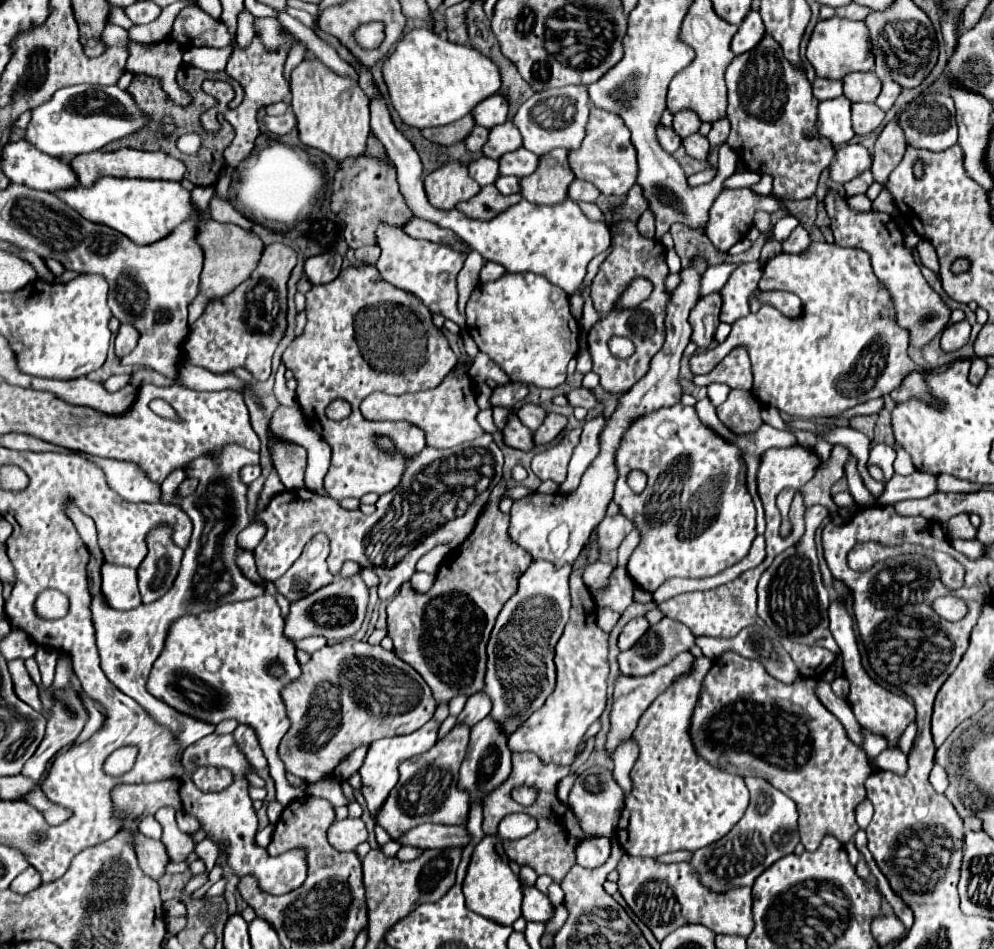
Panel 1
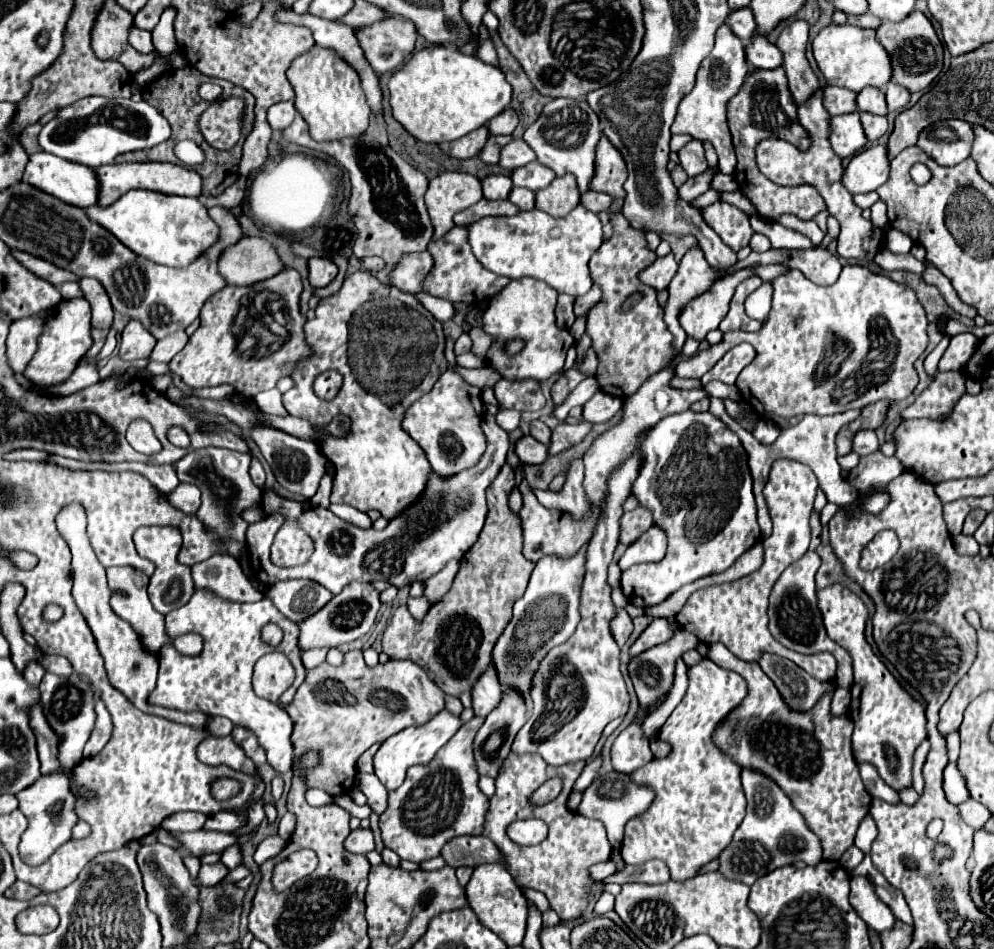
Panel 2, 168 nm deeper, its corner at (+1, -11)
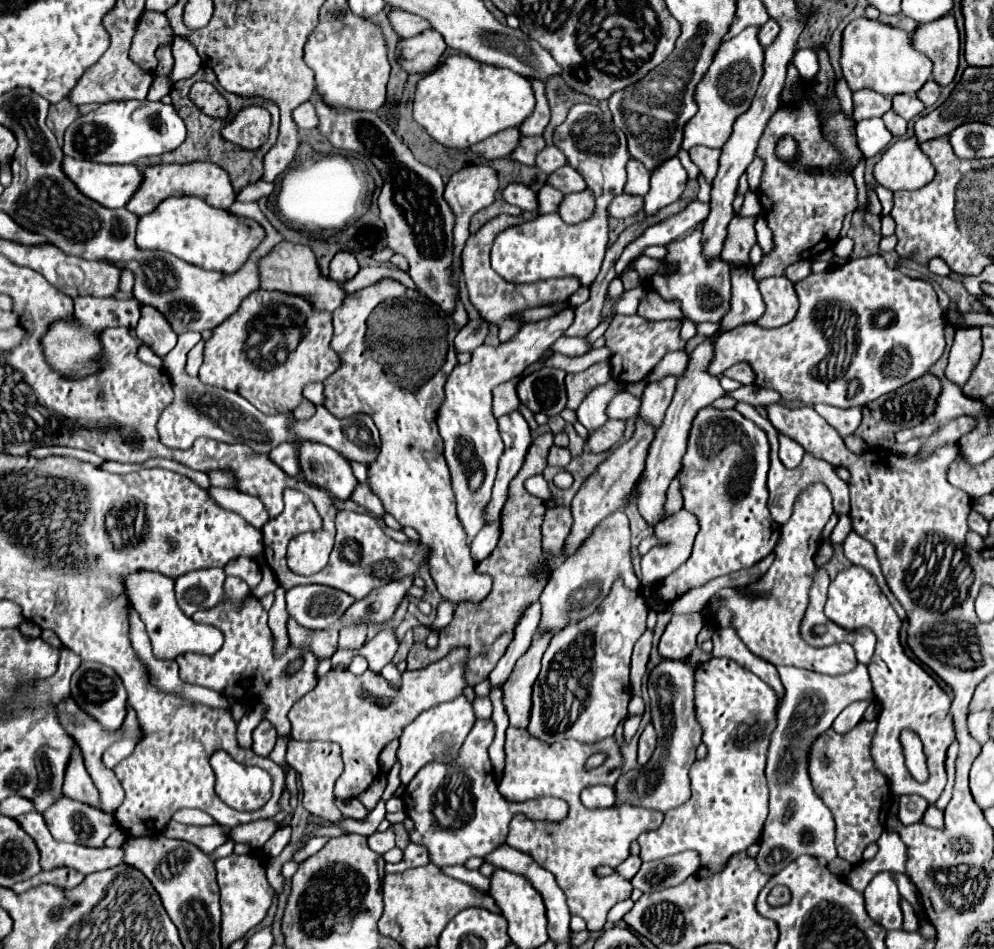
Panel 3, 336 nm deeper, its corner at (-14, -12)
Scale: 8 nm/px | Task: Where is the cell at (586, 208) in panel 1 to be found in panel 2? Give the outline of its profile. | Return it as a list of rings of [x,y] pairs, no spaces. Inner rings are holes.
[[[573,174],[557,176],[547,188],[535,192],[535,208],[549,216],[567,216],[579,204],[579,188]]]

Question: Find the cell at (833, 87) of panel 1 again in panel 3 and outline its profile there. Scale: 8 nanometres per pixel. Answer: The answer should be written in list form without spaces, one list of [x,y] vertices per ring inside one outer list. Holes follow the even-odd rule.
[[[856,91],[854,93],[854,119],[864,121],[872,117],[882,117],[892,109],[892,99],[878,95],[876,91]]]

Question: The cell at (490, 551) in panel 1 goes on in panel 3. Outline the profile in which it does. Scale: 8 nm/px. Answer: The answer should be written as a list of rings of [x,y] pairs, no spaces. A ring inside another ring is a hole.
[[[552,433],[538,435],[530,445],[520,473],[510,483],[510,495],[502,509],[502,537],[496,549],[476,565],[476,571],[488,573],[494,579],[490,595],[482,603],[460,603],[460,607],[456,607],[454,611],[452,623],[440,631],[440,645],[436,649],[428,649],[424,643],[414,643],[414,647],[408,653],[408,671],[428,667],[428,663],[442,659],[454,647],[468,647],[470,661],[466,679],[468,685],[478,685],[484,679],[488,679],[492,667],[496,667],[496,663],[502,659],[508,643],[512,641],[512,627],[516,627],[516,619],[520,619],[520,607],[524,607],[524,603],[528,603],[532,595],[536,595],[538,599],[548,582],[546,573],[538,573],[544,559],[541,527],[546,505],[542,499],[524,491],[524,481],[546,469],[550,447],[552,447]]]

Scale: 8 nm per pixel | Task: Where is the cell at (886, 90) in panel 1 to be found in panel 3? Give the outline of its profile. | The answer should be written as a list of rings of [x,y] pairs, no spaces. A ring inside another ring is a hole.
[[[930,79],[930,81],[916,93],[916,97],[918,97],[920,101],[924,101],[926,107],[930,107],[930,105],[934,105],[936,99],[940,97],[940,85],[938,85],[934,79]]]

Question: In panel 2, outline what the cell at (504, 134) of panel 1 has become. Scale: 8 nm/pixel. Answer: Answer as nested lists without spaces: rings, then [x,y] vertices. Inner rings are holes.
[[[511,140],[507,146],[501,148],[499,166],[505,170],[515,170],[517,166],[525,166],[533,160],[535,160],[533,150],[523,140]]]

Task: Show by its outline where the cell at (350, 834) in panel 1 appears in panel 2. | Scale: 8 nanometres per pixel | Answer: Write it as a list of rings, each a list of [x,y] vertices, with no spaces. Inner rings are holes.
[[[365,828],[351,830],[351,834],[345,838],[343,844],[345,844],[345,850],[353,852],[353,854],[367,854],[375,848],[373,834],[371,834],[371,830],[365,830]]]

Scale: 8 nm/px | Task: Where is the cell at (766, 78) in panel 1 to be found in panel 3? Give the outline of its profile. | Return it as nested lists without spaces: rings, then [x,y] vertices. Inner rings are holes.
[[[804,95],[794,107],[780,107],[780,111],[772,115],[764,135],[760,137],[756,155],[764,155],[766,161],[760,203],[766,211],[766,221],[774,241],[772,251],[766,253],[760,265],[754,267],[754,279],[762,281],[766,277],[784,275],[784,269],[796,261],[814,259],[816,255],[832,249],[838,241],[844,215],[858,209],[858,191],[854,177],[840,171],[842,155],[830,143],[824,143],[818,107],[808,95]],[[786,135],[798,143],[800,167],[818,167],[818,173],[794,173],[794,167],[776,155],[776,143]]]

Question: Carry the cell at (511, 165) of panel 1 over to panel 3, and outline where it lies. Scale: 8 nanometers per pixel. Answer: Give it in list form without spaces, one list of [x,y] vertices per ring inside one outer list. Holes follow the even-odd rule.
[[[564,165],[560,167],[560,171],[554,171],[550,177],[548,177],[548,183],[556,189],[560,189],[562,193],[580,193],[586,189],[586,181],[584,177],[570,165]]]

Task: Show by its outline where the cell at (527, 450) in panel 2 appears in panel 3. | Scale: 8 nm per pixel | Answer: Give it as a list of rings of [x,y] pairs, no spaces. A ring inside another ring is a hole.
[[[554,445],[554,447],[550,449],[550,455],[548,455],[548,465],[554,465],[554,467],[566,467],[568,463],[570,463],[570,451]]]

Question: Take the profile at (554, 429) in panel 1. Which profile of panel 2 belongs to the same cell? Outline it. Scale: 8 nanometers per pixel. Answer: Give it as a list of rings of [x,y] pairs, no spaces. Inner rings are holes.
[[[579,422],[579,424],[559,424],[553,432],[551,432],[551,442],[549,442],[549,454],[559,454],[563,450],[567,450],[569,446],[575,446],[577,442],[581,442],[587,432],[591,430],[589,422]]]

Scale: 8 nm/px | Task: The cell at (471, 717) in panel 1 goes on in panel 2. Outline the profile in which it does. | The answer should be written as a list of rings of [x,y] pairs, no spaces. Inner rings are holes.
[[[493,664],[489,666],[489,670],[481,676],[481,682],[477,682],[477,686],[473,686],[473,712],[479,718],[485,718],[491,710],[495,710],[501,702],[501,684],[497,682],[497,676],[493,674]]]

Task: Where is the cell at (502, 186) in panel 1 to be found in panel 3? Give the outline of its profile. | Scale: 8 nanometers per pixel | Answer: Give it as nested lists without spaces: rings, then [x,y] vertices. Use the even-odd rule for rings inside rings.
[[[544,185],[544,187],[538,191],[540,213],[552,213],[552,211],[558,211],[562,199],[564,199],[564,193],[562,193],[562,191],[554,189],[552,185]]]

